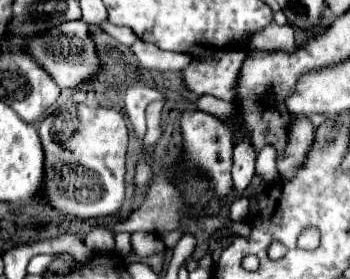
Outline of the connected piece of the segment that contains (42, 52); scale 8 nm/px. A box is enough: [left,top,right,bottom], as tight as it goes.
[28,20,98,88]

